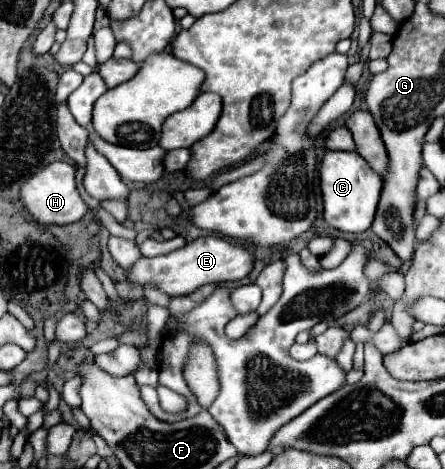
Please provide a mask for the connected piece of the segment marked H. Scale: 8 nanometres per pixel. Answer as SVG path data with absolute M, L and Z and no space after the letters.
M54 161L34 175L30 175L22 187L20 187L20 201L26 207L26 211L32 215L32 219L40 225L68 225L74 221L80 221L84 213L88 211L88 205L78 195L76 183L74 183L76 167L66 161Z

